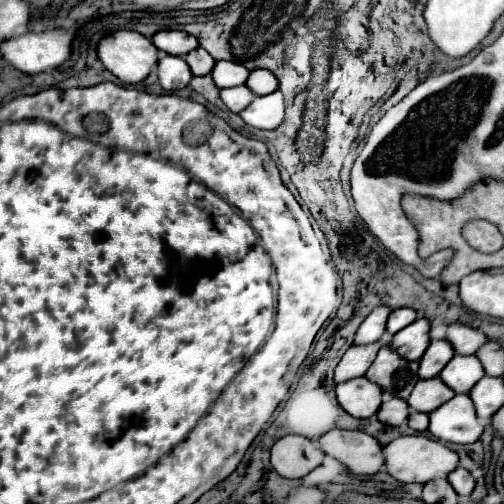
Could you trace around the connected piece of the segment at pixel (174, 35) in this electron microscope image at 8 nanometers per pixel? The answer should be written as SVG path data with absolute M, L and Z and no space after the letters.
M165 30L157 32L153 36L153 44L173 56L187 56L187 52L193 52L195 46L199 46L199 40L187 32L175 32L175 30Z

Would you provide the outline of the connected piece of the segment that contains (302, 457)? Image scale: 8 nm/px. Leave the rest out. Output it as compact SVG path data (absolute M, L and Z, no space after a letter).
M283 436L271 448L271 466L285 478L303 478L323 462L323 452L303 436Z

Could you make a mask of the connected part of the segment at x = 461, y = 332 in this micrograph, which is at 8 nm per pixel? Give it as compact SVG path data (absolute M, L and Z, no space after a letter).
M451 324L447 328L447 340L453 344L455 352L457 354L463 354L463 356L475 356L475 352L487 344L487 336L471 326L465 326L465 324Z

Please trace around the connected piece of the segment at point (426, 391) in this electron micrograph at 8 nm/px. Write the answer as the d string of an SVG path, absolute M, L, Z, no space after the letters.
M429 378L429 380L419 380L417 382L417 386L413 388L407 404L415 412L429 414L429 412L437 410L439 406L443 406L453 396L455 396L455 392L447 384L443 384L443 380Z

